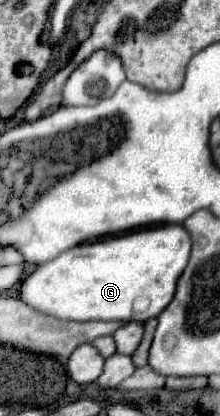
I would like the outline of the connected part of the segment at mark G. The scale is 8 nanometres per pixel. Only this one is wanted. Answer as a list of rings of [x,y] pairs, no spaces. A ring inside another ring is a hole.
[[[165,224],[149,230],[139,230],[133,234],[93,242],[93,244],[79,244],[63,254],[59,254],[55,260],[49,260],[47,264],[39,264],[21,284],[19,298],[33,310],[61,318],[61,320],[139,320],[147,322],[149,318],[157,318],[159,312],[171,302],[171,296],[175,294],[177,276],[183,274],[183,268],[187,266],[191,252],[191,238],[187,236],[183,226],[177,224]]]

